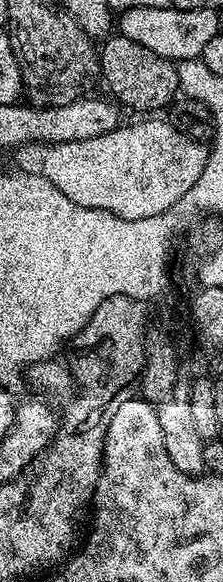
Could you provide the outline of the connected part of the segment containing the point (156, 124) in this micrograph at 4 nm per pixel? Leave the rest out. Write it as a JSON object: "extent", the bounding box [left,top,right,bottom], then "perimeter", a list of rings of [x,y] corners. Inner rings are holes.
{"extent":[17,116,207,220],"perimeter":[[[150,116],[147,122],[134,122],[131,126],[119,125],[118,129],[104,136],[92,136],[92,140],[65,142],[48,146],[44,142],[33,142],[30,146],[17,147],[18,162],[23,171],[39,174],[47,178],[68,200],[80,204],[84,208],[106,210],[124,220],[144,220],[148,216],[160,216],[173,211],[182,198],[200,180],[200,172],[204,172],[207,147],[181,134],[168,120],[158,116]]]}

